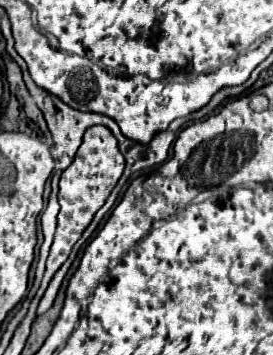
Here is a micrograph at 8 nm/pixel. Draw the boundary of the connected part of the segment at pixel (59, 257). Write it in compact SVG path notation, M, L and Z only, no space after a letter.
M92 126L82 140L82 146L78 148L72 164L62 172L60 178L60 214L58 214L58 228L54 236L54 244L46 262L46 274L42 284L48 284L54 276L54 272L66 262L74 242L82 236L84 228L92 222L96 210L106 202L112 188L116 186L118 178L124 172L124 156L118 150L118 142L114 134L104 126Z

